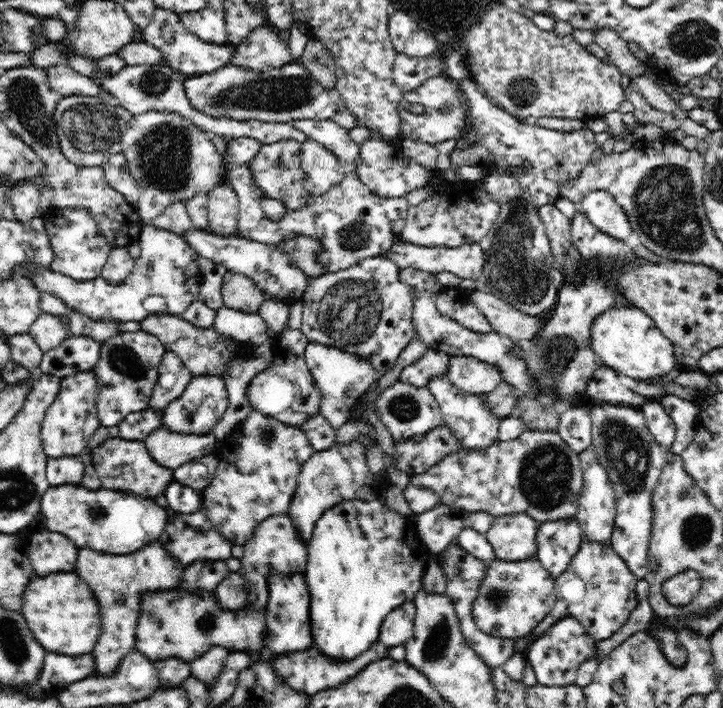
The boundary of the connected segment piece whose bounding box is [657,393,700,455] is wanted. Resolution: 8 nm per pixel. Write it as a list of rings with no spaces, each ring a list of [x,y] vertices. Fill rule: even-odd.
[[[670,393],[657,400],[676,426],[676,440],[669,447],[669,453],[680,455],[692,444],[698,426],[698,412],[700,412],[698,402],[692,403]]]

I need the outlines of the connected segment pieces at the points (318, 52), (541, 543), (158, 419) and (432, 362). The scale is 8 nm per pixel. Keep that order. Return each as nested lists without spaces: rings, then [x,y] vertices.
[[[309,34],[309,41],[298,62],[311,73],[311,76],[326,89],[333,89],[336,84],[336,67],[331,53],[320,39]]]
[[[576,518],[541,523],[537,533],[538,554],[535,558],[556,578],[568,568],[572,557],[582,548],[585,536]]]
[[[147,409],[141,412],[131,413],[118,423],[119,437],[124,440],[143,441],[152,430],[158,430],[162,423],[162,412]]]
[[[428,349],[426,354],[404,367],[399,374],[400,382],[407,382],[418,388],[426,387],[427,382],[435,376],[446,375],[451,355],[439,350]]]

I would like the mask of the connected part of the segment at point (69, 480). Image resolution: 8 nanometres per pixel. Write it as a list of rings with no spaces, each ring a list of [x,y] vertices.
[[[81,455],[47,458],[46,477],[51,486],[81,485],[85,476],[85,463]]]

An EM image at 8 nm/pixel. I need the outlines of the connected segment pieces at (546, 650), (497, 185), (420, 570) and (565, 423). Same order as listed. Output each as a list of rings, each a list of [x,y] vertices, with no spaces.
[[[572,615],[557,620],[548,630],[533,640],[525,654],[527,663],[532,666],[538,684],[554,687],[574,685],[580,664],[595,650],[595,640],[590,637],[586,627]]]
[[[488,171],[482,182],[483,189],[500,204],[498,218],[489,233],[480,240],[484,251],[481,279],[486,291],[527,315],[548,312],[556,300],[554,294],[559,286],[549,276],[553,265],[549,238],[530,193],[520,187],[516,177],[501,171]]]
[[[376,499],[373,501],[366,500],[346,500],[332,506],[330,510],[326,510],[315,524],[312,538],[307,542],[308,558],[306,570],[303,572],[304,578],[310,595],[310,626],[313,632],[313,647],[323,651],[323,655],[328,658],[337,658],[338,660],[354,660],[356,656],[360,656],[362,652],[366,652],[374,642],[379,640],[379,632],[386,618],[386,615],[398,608],[405,602],[413,602],[416,593],[422,588],[423,576],[433,554],[420,541],[417,536],[416,528],[412,523],[412,519],[400,515],[397,511],[390,509],[385,505],[383,500]]]
[[[581,404],[570,406],[559,420],[557,431],[572,451],[580,454],[592,445],[591,417],[581,408]]]

